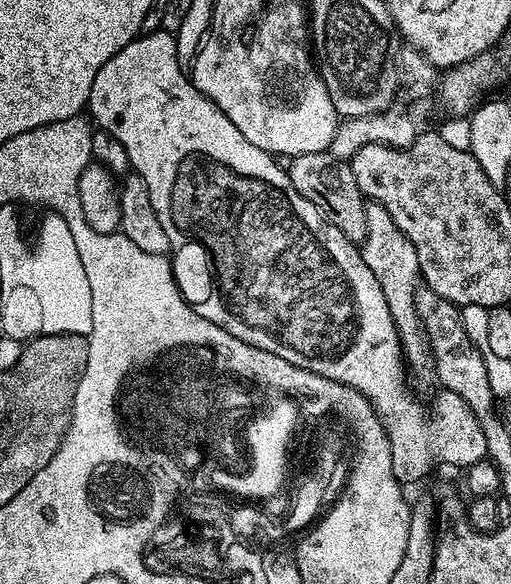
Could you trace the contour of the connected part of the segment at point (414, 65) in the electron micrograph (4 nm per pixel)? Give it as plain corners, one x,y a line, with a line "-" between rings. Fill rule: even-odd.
404,44
399,47
396,55
398,67
398,86
401,91
408,90
417,102
408,102
405,106
393,104
380,114
371,114
365,118
350,118
341,121
336,128
336,135
330,147
330,153
336,158
350,160
355,156
358,148
366,148
366,144
382,144
384,146
408,146
425,129
428,122
428,113
432,106
428,101
433,101
434,91
438,86
438,70
420,51
413,46

